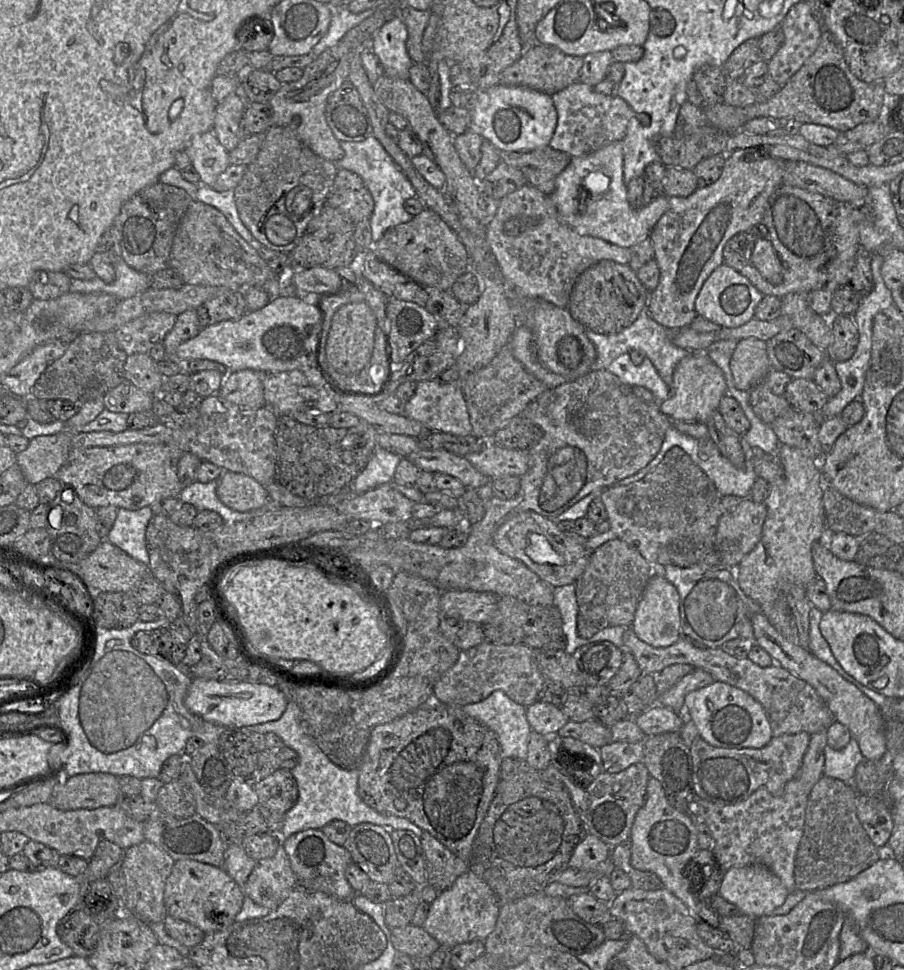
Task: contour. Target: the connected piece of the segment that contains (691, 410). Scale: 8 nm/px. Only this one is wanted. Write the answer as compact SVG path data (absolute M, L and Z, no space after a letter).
M693 352L684 357L676 366L669 397L660 404L660 410L671 420L685 422L707 422L710 415L718 410L721 398L727 391L723 371L705 352Z

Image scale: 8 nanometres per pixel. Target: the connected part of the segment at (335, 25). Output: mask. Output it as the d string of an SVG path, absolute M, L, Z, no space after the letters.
M330 7L331 21L327 33L308 53L318 57L327 49L333 47L352 28L357 26L374 13L374 7L359 14L352 13L347 7Z

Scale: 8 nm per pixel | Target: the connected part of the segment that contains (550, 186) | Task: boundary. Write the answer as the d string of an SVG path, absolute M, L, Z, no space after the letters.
M549 146L527 152L501 154L501 161L519 169L527 184L549 196L555 190L556 178L568 166L571 158Z

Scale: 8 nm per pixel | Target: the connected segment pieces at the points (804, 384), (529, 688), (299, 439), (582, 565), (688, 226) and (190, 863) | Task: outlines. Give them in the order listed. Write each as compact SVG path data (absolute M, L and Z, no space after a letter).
M792 379L786 386L784 398L791 407L806 413L821 413L829 399L813 379Z
M483 641L477 646L460 651L456 663L433 683L433 700L431 702L445 706L464 706L480 702L492 692L501 690L514 702L528 707L537 701L537 696L545 682L546 679L536 662L534 649L525 645L493 644Z
M279 415L275 430L277 481L292 494L308 500L347 489L366 467L377 446L377 434L366 421L351 428L314 427Z
M533 511L521 512L502 524L493 536L493 543L500 552L523 562L552 587L575 583L584 572L592 552L585 543L561 532L553 520Z
M735 151L730 154L726 154L722 174L715 183L705 188L698 188L693 194L688 197L669 197L669 207L667 211L658 220L650 233L649 237L654 248L654 259L656 260L659 267L660 278L656 289L649 295L647 310L654 321L664 326L668 330L678 330L690 325L693 319L697 316L697 313L695 311L695 300L699 291L701 290L704 282L710 276L710 274L723 263L723 249L725 247L725 244L737 233L745 231L753 227L754 225L758 225L761 222L769 197L777 188L783 185L783 175L786 169L785 160L773 157L754 159L748 156L749 154L745 153L745 151Z
M195 860L175 861L164 889L167 916L188 922L204 933L222 930L234 923L244 897L243 891L223 867Z

